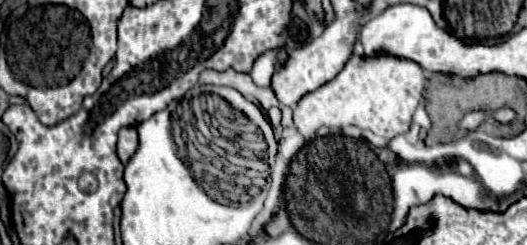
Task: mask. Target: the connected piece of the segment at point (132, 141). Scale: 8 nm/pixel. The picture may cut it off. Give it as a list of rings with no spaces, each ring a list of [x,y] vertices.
[[[125,127],[119,131],[119,141],[117,141],[117,157],[125,165],[131,155],[137,151],[137,131],[133,127]]]

